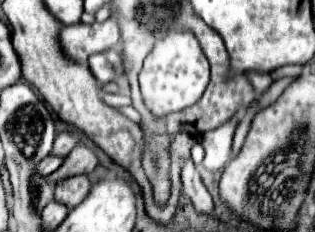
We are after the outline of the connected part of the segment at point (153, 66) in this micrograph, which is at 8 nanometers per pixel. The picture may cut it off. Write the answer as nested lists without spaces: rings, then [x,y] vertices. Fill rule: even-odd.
[[[174,30],[156,42],[152,52],[144,60],[144,68],[140,72],[140,90],[146,106],[156,114],[164,116],[168,112],[176,112],[192,106],[200,100],[210,81],[210,65],[200,50],[200,42],[188,30]]]

